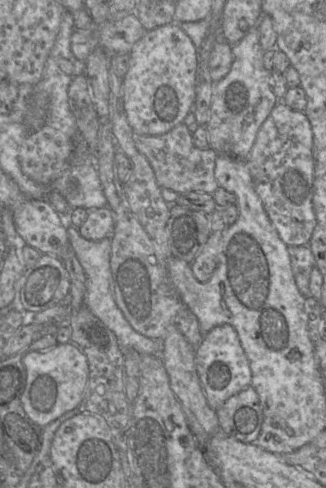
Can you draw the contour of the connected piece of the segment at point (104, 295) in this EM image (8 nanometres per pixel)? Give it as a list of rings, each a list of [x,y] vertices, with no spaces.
[[[70,223],[67,230],[71,250],[75,253],[86,276],[85,305],[88,310],[115,334],[123,349],[133,349],[140,355],[160,357],[163,350],[163,339],[149,338],[135,331],[114,301],[110,267],[111,237],[99,241],[87,240],[80,235],[78,228]]]

